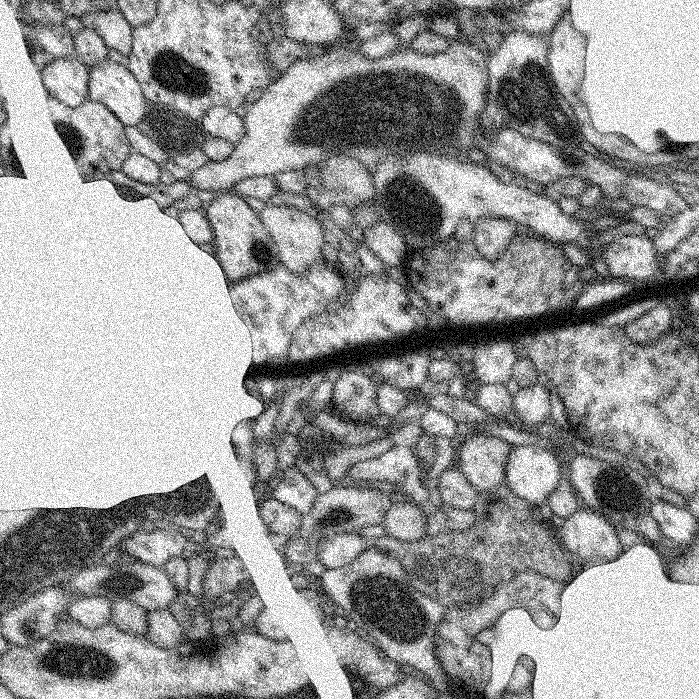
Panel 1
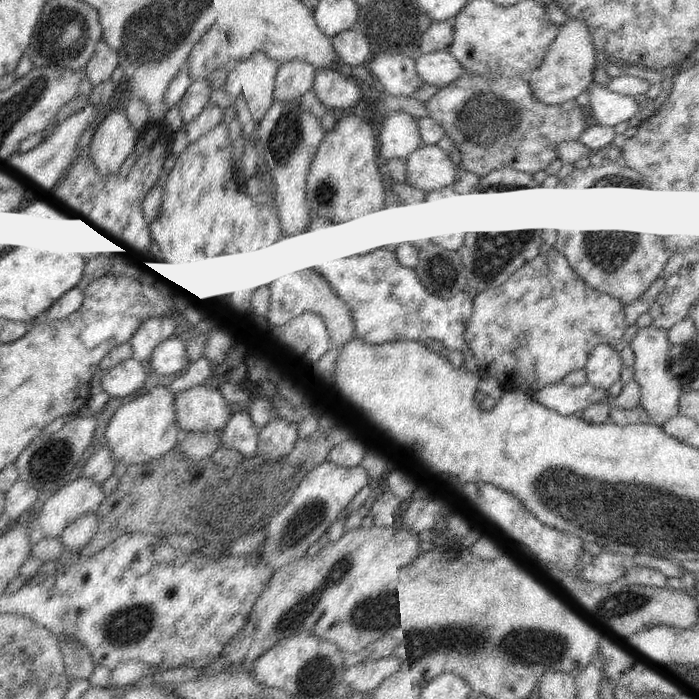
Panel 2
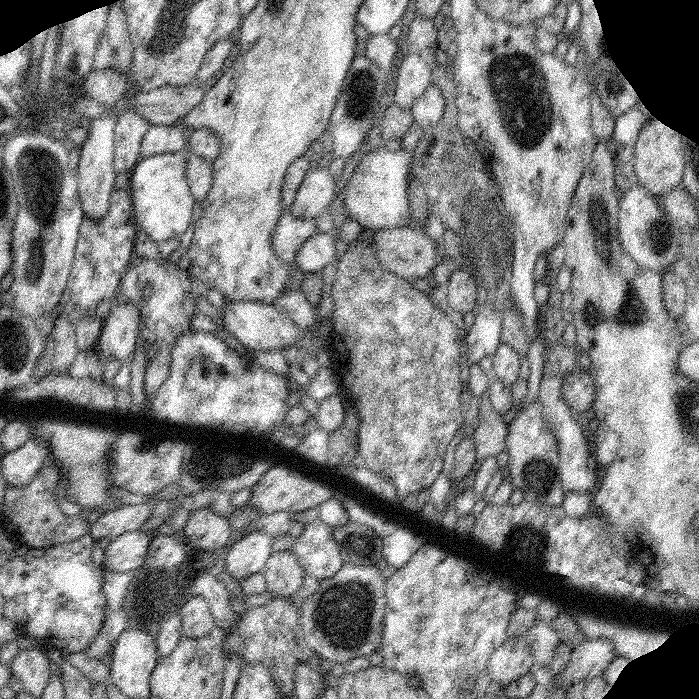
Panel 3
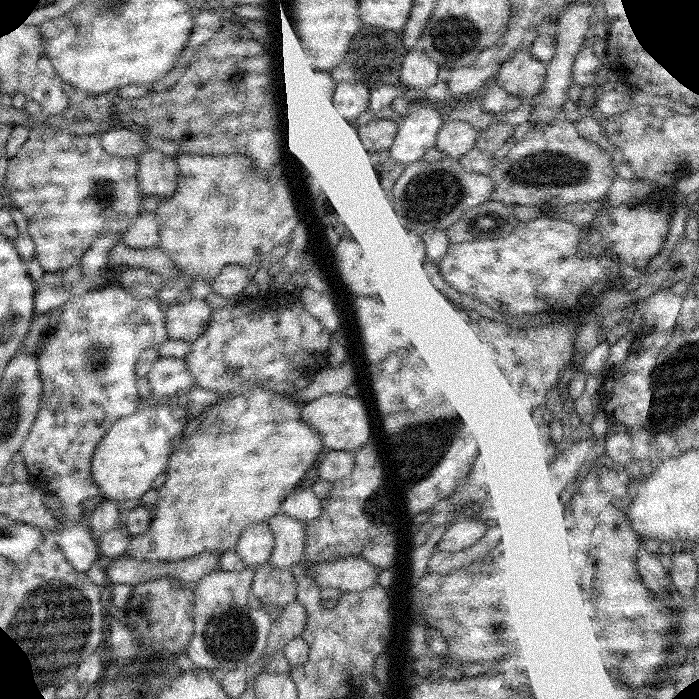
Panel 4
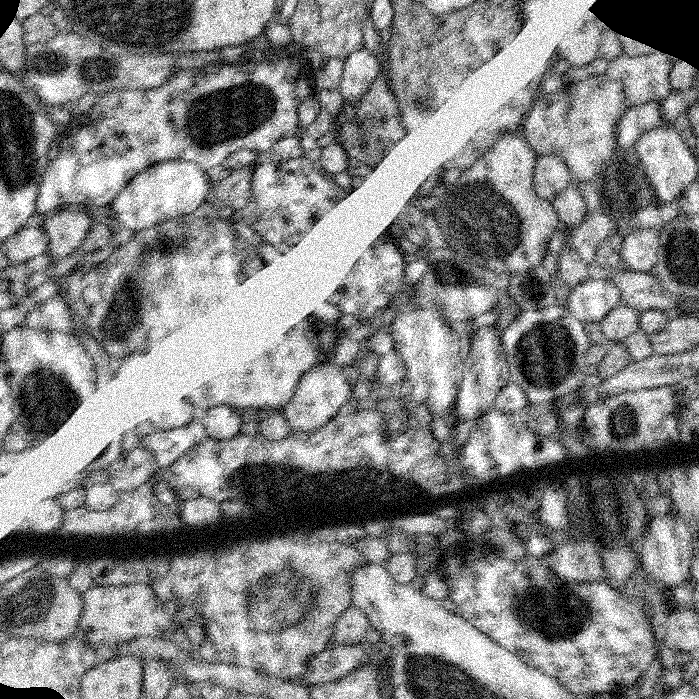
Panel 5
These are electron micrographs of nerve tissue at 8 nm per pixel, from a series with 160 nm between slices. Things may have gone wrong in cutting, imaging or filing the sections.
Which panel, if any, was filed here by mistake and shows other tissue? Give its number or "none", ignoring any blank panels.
none

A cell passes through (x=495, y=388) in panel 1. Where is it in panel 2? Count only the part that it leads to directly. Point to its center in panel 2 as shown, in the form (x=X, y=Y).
(x=168, y=358)

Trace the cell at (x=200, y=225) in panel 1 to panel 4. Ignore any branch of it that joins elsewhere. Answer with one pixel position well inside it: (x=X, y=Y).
(x=415, y=138)

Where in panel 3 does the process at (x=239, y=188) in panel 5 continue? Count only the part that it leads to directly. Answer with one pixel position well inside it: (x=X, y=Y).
(x=120, y=329)

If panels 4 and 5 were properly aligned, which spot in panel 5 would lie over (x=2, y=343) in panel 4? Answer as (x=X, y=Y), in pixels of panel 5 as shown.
(x=197, y=32)

